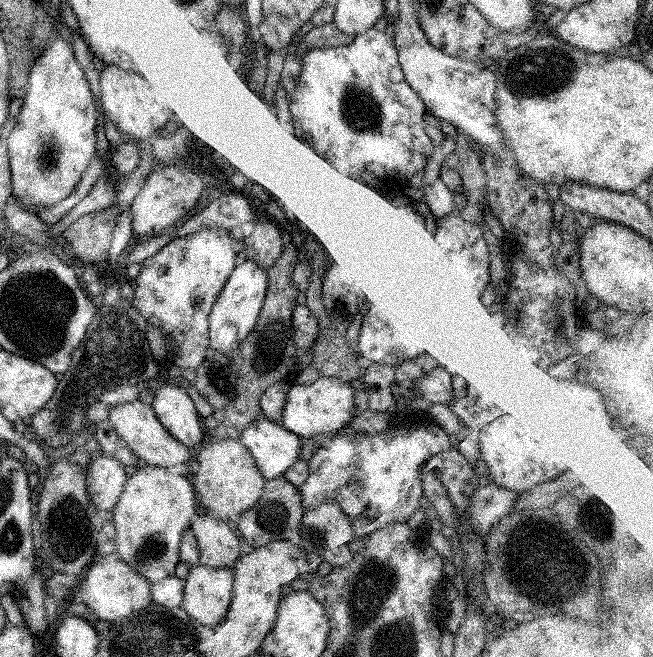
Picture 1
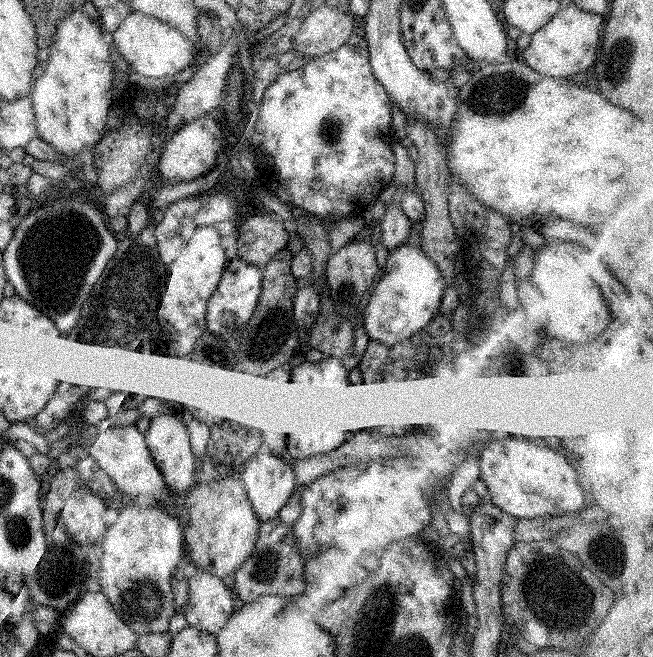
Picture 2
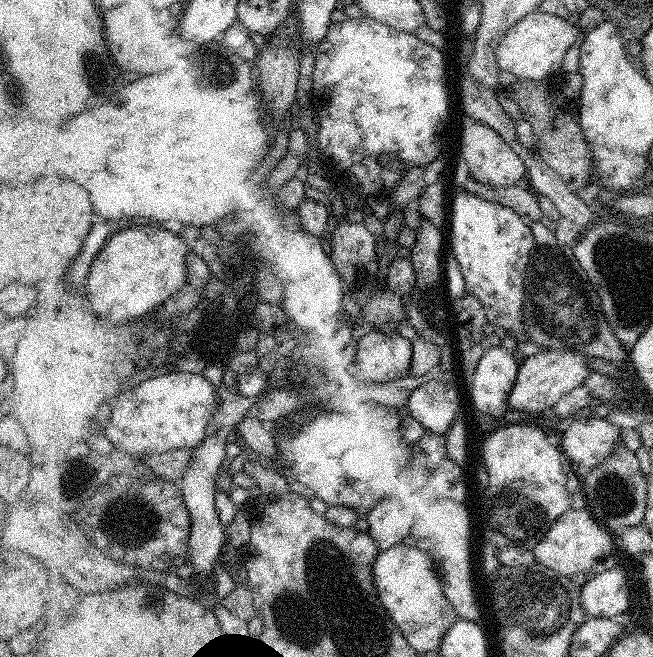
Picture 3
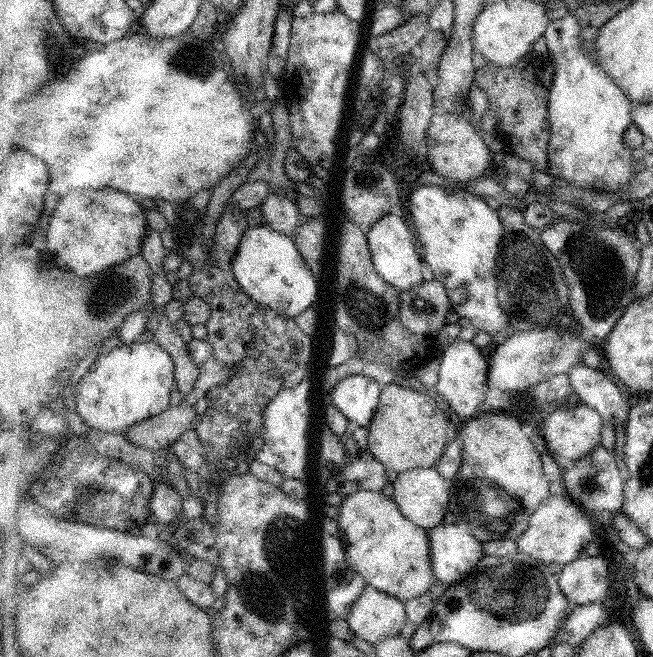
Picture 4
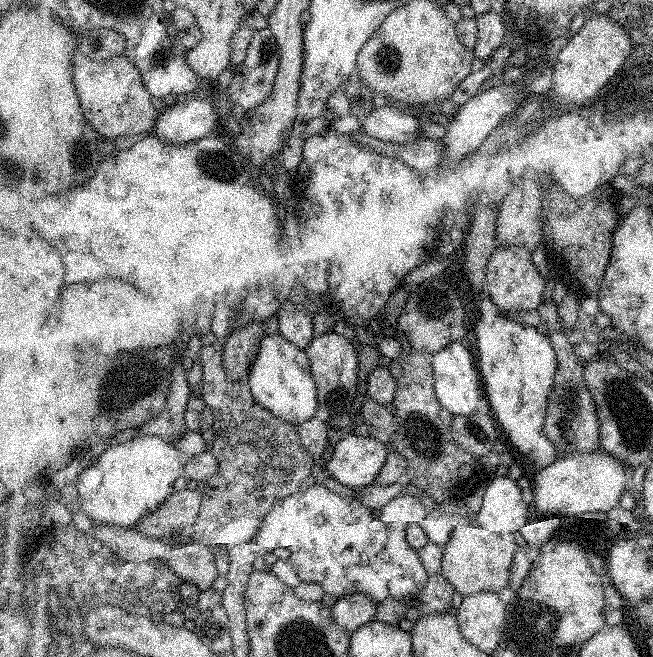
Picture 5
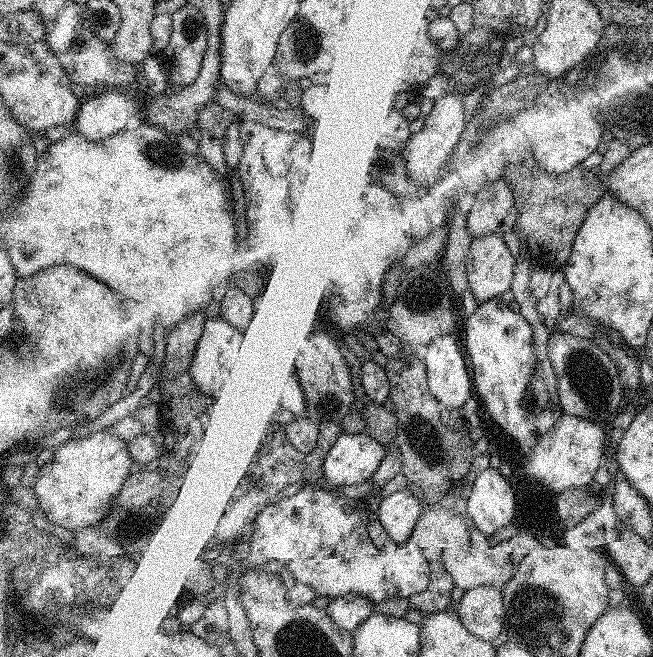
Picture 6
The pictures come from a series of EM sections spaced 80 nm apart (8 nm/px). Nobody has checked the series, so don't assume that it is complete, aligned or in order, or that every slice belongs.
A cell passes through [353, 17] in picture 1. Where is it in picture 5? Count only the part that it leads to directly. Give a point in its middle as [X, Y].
[390, 125]

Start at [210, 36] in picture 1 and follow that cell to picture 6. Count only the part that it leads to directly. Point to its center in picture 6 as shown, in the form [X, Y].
[569, 133]

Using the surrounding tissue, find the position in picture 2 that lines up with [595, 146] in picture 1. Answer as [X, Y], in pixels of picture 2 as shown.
[556, 172]

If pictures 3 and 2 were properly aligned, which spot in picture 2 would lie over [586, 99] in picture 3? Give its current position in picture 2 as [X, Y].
[99, 95]

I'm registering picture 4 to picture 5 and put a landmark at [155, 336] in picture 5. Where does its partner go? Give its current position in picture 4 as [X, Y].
[133, 246]

